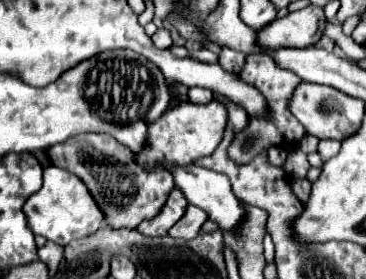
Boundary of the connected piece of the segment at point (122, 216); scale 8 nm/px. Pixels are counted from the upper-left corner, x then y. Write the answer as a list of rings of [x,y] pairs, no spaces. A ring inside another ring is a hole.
[[[76,135],[48,149],[52,165],[74,173],[86,183],[96,203],[102,207],[108,225],[114,229],[134,229],[138,223],[156,217],[174,189],[174,177],[168,171],[142,171],[142,167],[130,159],[130,153],[128,147],[122,147],[116,139],[110,139],[110,135]]]

